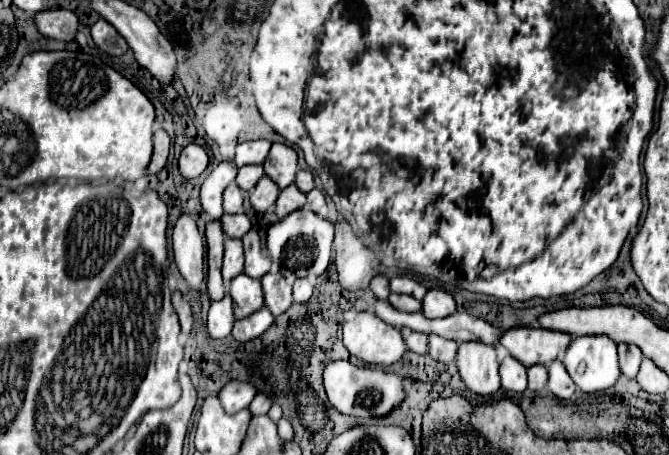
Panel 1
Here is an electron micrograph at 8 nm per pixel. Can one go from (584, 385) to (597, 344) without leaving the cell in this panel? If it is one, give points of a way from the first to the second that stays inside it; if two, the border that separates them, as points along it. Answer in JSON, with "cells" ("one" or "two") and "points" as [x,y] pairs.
{"cells":"one","points":[[596,366]]}

